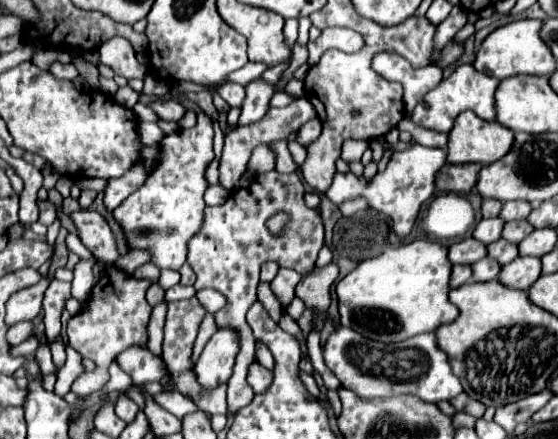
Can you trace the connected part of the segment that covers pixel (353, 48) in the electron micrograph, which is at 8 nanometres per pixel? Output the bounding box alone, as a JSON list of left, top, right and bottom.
[308,27,364,65]

